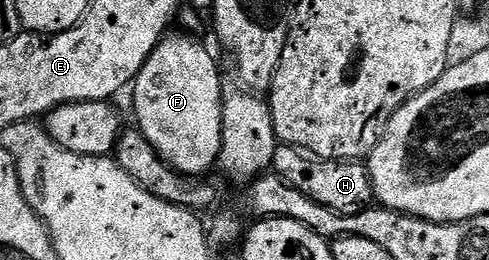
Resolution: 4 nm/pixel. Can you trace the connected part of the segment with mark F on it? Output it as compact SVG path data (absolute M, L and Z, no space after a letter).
M174 33L164 36L159 46L149 55L145 67L141 67L141 71L135 76L134 124L143 132L145 139L153 143L163 162L186 177L202 178L211 168L219 165L219 153L223 150L221 123L225 82L219 78L219 65L215 62L214 55L201 42L194 41L191 35Z

